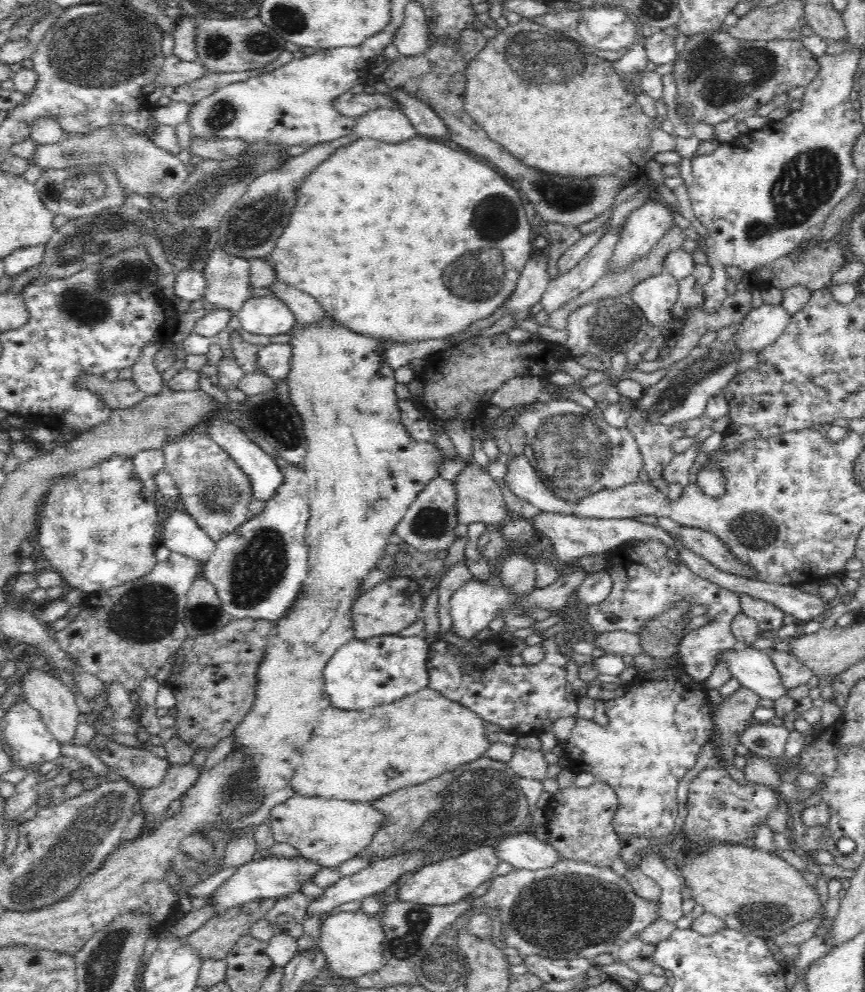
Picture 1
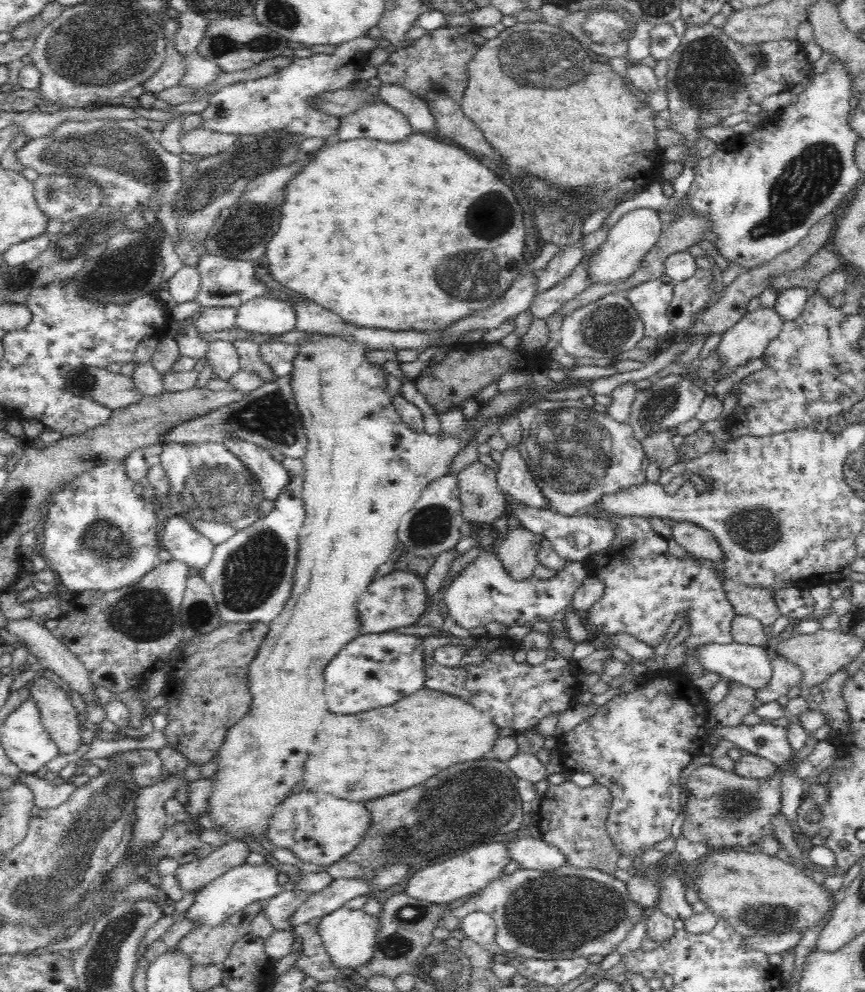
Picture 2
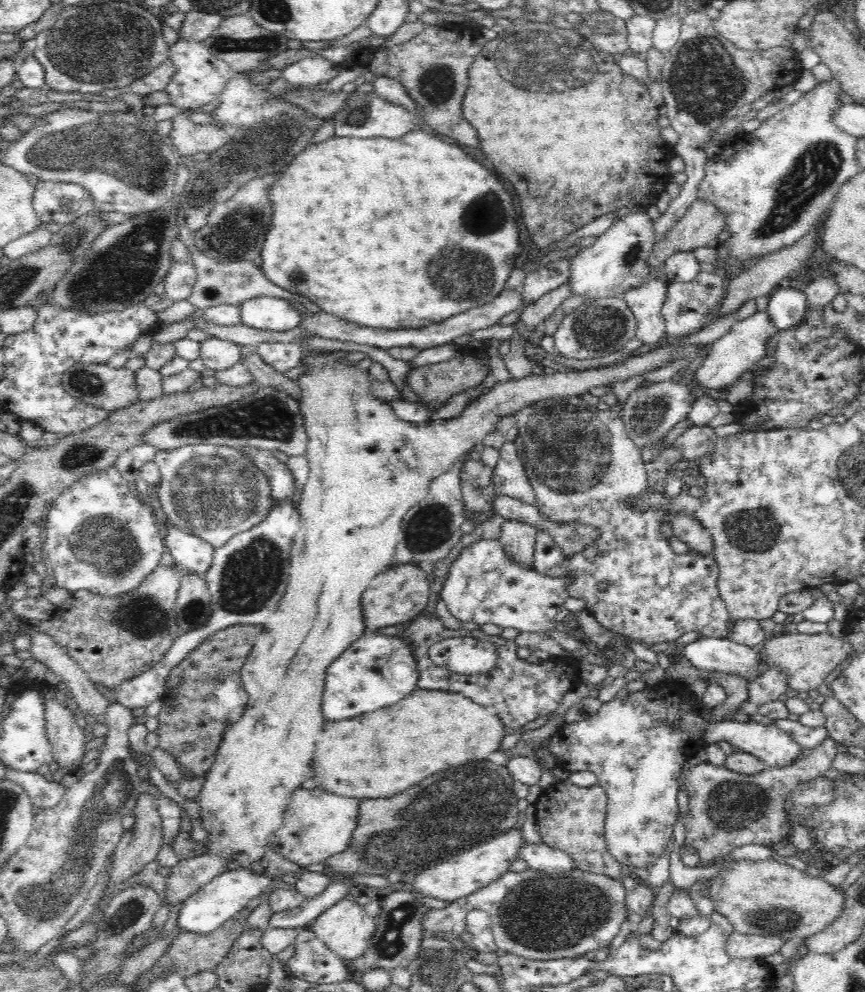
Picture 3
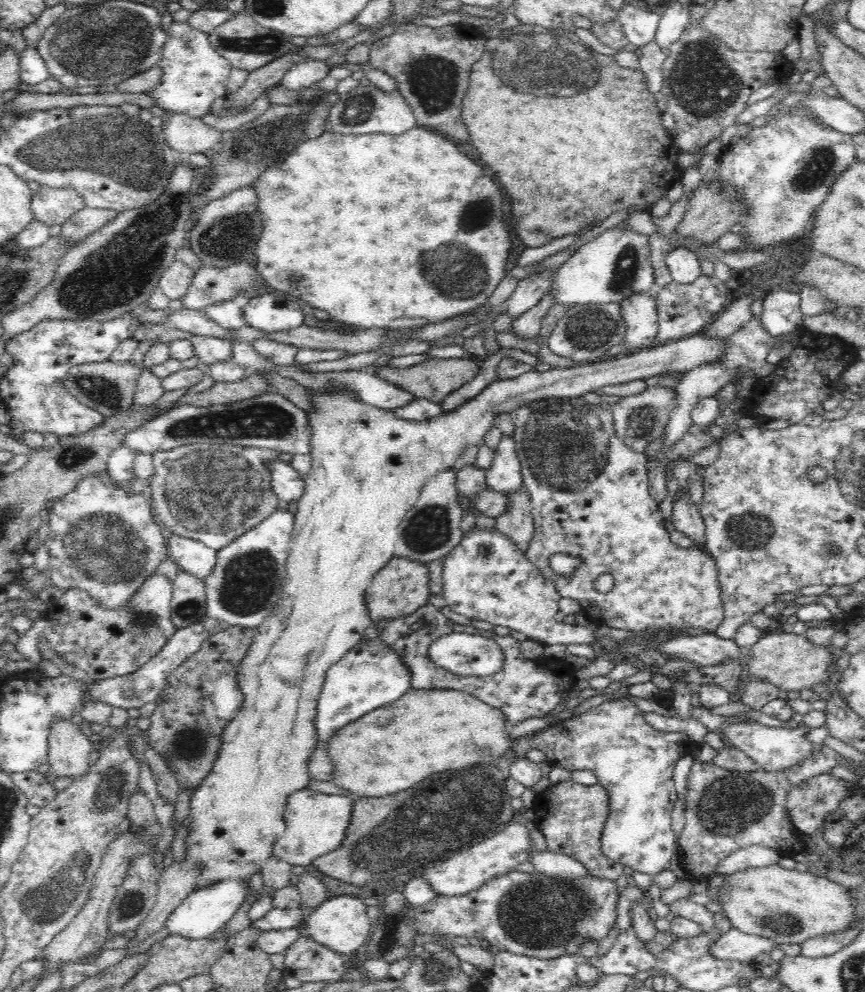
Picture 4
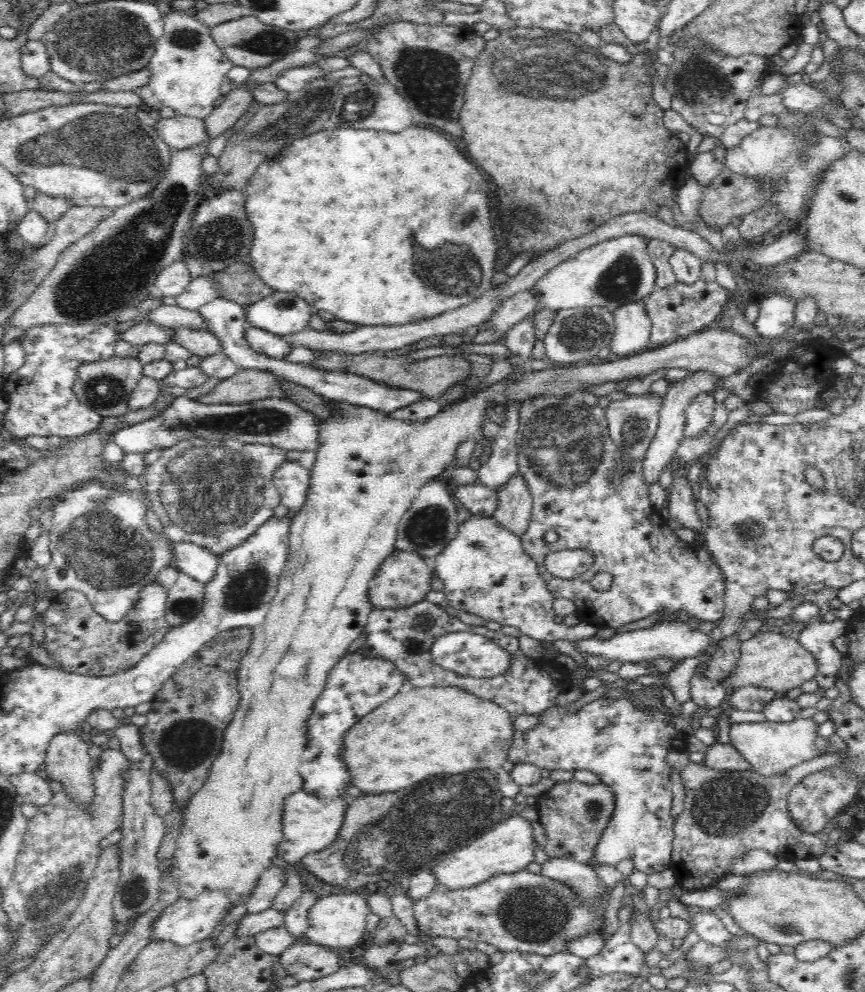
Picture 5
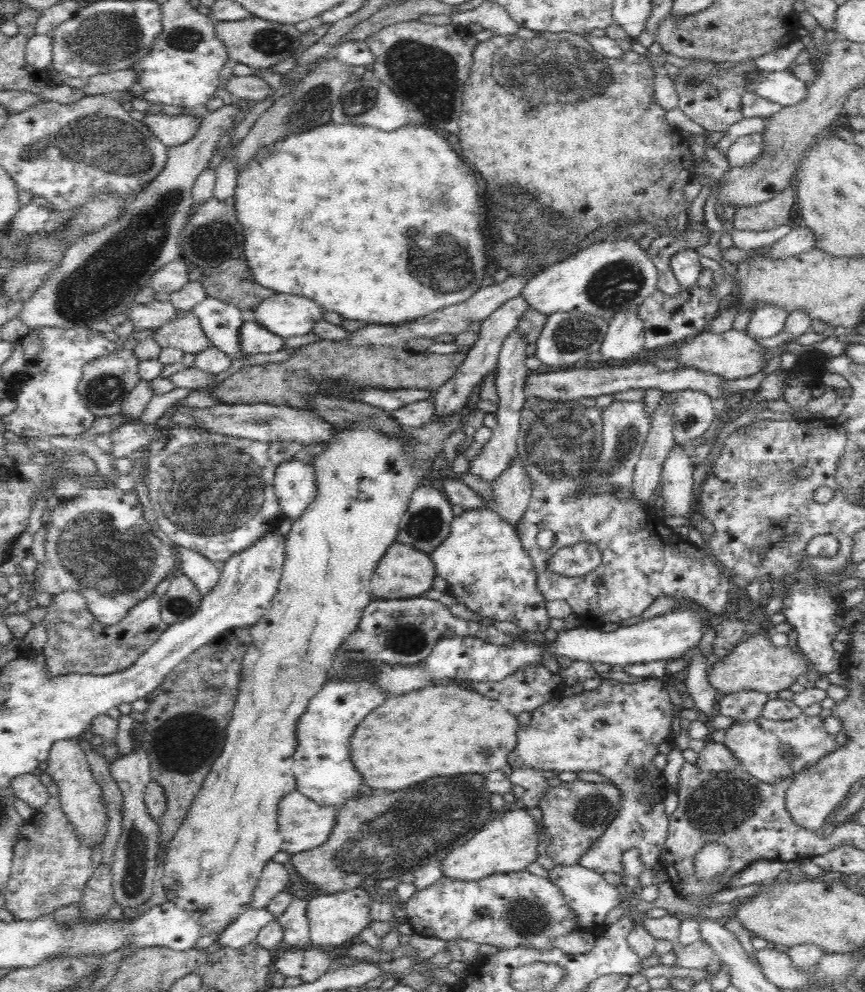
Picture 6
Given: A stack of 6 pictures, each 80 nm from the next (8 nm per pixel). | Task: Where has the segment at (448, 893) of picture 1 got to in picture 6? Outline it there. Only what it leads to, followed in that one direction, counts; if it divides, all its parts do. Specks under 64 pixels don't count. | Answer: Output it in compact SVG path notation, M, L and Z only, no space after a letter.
M516 804L491 821L462 846L451 850L442 860L442 875L462 881L477 881L496 873L516 873L538 858L538 830L528 808Z

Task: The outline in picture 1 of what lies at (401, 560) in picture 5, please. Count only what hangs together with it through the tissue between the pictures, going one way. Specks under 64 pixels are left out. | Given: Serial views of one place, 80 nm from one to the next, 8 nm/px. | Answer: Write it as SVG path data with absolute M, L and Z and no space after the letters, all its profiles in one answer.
M406 576L386 577L353 602L351 608L353 637L367 639L387 634L396 635L403 628L421 620L419 614L422 607L422 591L414 579Z

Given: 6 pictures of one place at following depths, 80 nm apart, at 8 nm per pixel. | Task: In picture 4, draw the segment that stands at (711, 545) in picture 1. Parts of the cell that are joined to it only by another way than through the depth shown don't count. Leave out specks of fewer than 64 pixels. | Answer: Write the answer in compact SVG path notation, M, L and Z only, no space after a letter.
M687 497L678 498L674 502L671 519L676 530L682 531L688 538L692 539L695 546L702 547L705 543L706 525L700 509Z

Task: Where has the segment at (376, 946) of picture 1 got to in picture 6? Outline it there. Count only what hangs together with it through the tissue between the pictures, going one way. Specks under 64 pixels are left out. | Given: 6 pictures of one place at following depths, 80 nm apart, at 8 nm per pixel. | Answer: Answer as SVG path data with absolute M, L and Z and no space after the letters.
M362 887L310 897L307 916L311 944L316 947L333 945L336 948L353 943L354 937L362 933L371 922L371 902L371 898Z

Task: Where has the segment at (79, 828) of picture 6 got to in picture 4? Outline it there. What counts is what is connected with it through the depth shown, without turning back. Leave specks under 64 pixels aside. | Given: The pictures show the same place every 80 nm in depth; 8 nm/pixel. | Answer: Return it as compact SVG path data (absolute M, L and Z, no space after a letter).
M56 718L50 724L48 764L50 772L58 778L82 778L91 767L88 755L95 744L86 737L78 725L67 718Z

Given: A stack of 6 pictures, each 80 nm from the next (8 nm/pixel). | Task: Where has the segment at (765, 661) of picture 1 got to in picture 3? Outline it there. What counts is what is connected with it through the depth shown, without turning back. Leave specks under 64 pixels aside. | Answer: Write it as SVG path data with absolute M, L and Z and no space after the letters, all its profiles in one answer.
M700 637L686 644L682 652L702 673L738 673L748 682L763 675L759 668L763 662L758 652L731 638Z

